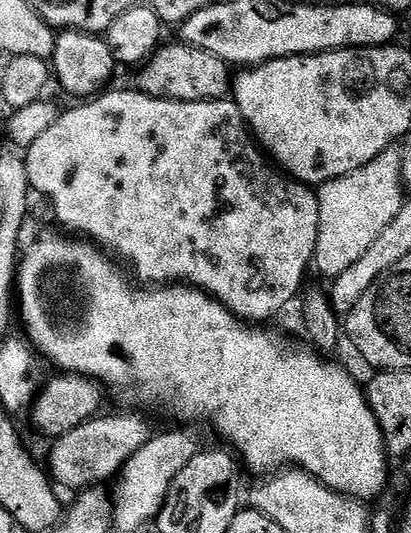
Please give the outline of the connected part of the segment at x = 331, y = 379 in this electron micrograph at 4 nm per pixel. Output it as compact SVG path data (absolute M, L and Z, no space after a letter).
M59 233L45 234L43 242L33 246L31 253L22 254L17 266L17 313L18 316L19 313L23 316L23 325L27 328L26 340L31 342L44 362L52 361L59 368L56 370L63 373L80 373L82 377L92 377L108 390L120 389L129 400L136 401L139 405L156 405L159 409L172 409L187 421L208 421L215 428L216 435L228 441L226 444L237 454L246 472L256 473L259 479L266 479L283 472L284 469L298 467L305 473L311 473L333 491L344 493L346 497L353 497L357 501L371 503L374 497L382 495L383 488L387 485L387 461L389 462L388 446L382 427L371 409L364 386L358 385L341 366L334 365L331 359L324 359L311 347L301 350L300 353L290 353L286 343L277 334L270 333L267 327L249 327L248 322L236 317L219 300L204 293L202 289L186 283L151 288L136 287L132 278L125 272L124 266L108 256L100 246L75 235Z

